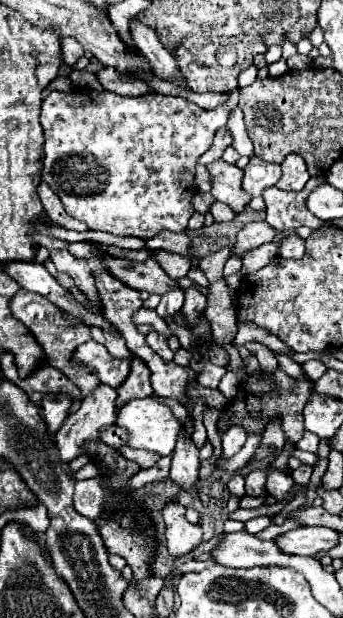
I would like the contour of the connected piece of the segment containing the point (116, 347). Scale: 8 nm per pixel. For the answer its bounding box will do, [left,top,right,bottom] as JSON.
[105,334,131,358]

